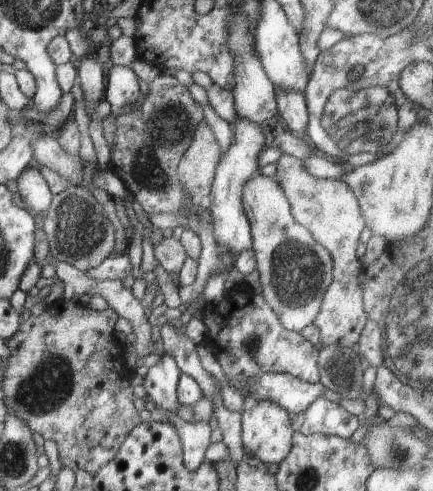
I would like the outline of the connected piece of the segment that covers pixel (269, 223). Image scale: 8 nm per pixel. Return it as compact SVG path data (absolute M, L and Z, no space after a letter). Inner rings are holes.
M259 174L249 179L242 192L242 205L250 222L252 249L262 285L261 294L288 331L300 332L314 322L320 311L325 291L332 282L333 261L331 255L304 226L295 222L289 201L281 190L281 185L274 178Z

